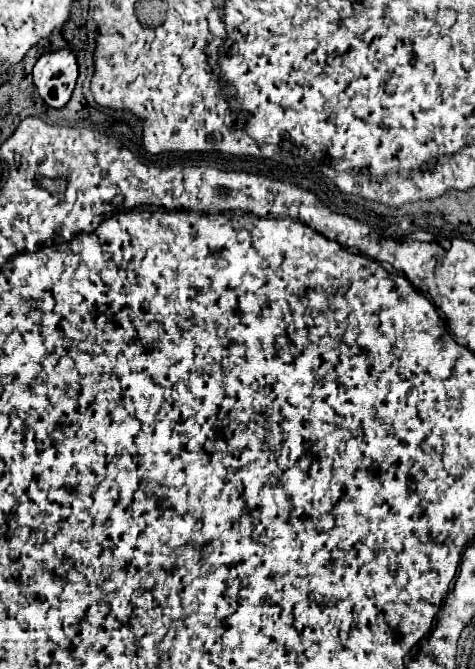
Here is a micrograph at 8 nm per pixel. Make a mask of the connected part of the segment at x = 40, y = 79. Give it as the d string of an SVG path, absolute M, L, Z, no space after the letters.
M58 50L40 56L34 66L34 86L50 108L64 108L78 78L72 50Z

